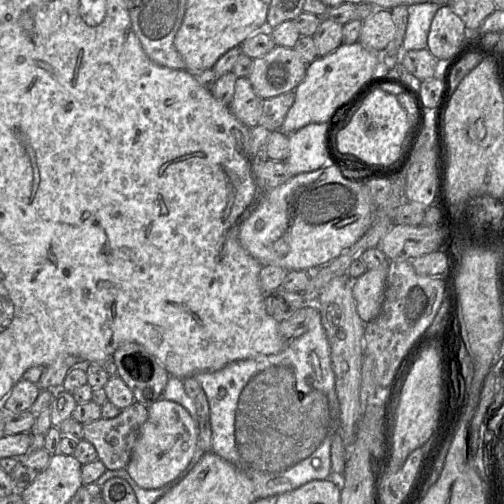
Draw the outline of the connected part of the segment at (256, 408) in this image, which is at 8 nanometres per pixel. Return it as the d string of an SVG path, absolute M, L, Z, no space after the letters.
M319 309L313 315L308 330L303 335L289 341L279 353L232 362L218 371L198 373L190 377L199 382L209 403L212 429L211 450L234 465L253 482L256 499L286 493L312 480L325 480L329 477L332 471L331 444L334 434L338 432L340 427L340 406L335 389L335 375L331 365L330 346L322 325Z

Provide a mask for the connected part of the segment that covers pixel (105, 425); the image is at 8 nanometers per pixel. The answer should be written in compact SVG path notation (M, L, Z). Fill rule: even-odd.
M134 401L114 418L83 424L83 439L94 446L106 469L124 469L147 417L148 408Z

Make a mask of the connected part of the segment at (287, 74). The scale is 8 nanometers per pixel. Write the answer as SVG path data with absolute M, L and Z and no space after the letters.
M275 46L266 55L253 60L248 79L261 99L295 91L306 75L307 64L294 48Z

